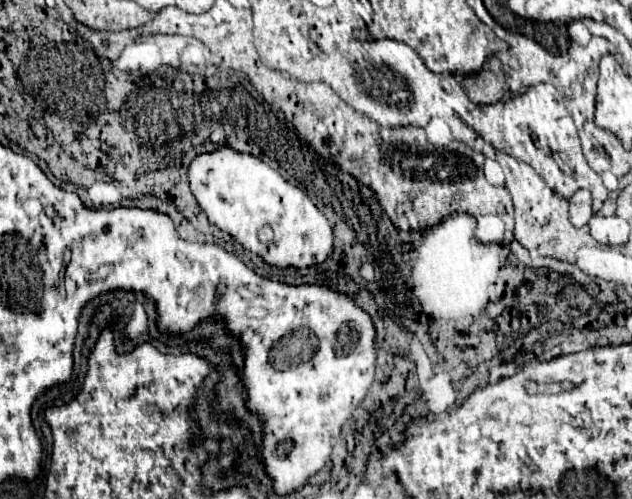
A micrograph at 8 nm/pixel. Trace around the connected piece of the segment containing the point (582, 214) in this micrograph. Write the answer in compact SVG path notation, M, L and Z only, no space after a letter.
M578 189L570 197L570 221L574 227L584 227L592 217L592 199L588 189Z

